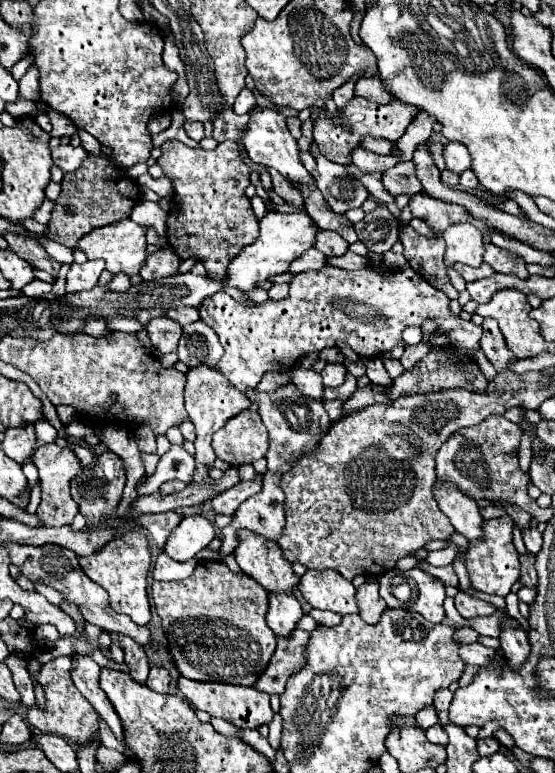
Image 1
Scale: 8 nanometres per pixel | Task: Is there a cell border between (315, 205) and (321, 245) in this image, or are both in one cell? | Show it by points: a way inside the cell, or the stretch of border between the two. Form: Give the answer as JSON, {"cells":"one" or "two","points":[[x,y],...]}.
{"cells":"two","points":[[319,228],[335,231],[336,233],[338,233],[338,235],[341,235],[349,244]]}

